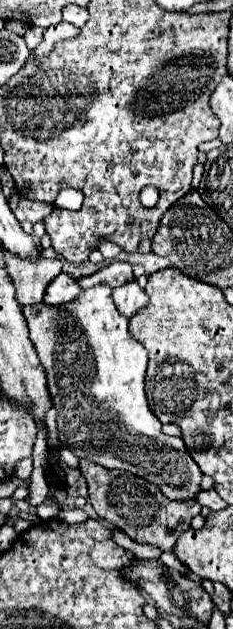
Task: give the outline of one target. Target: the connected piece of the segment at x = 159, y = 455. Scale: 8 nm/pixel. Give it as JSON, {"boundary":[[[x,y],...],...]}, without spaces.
{"boundary":[[[99,284],[83,290],[77,300],[71,300],[61,308],[49,308],[45,302],[23,308],[31,342],[35,344],[39,360],[45,368],[47,388],[51,392],[53,406],[57,408],[59,442],[65,444],[77,458],[87,458],[105,468],[119,468],[135,476],[143,476],[151,484],[159,486],[171,500],[195,500],[201,490],[199,482],[203,474],[189,456],[185,442],[163,434],[163,424],[149,410],[143,386],[147,352],[141,348],[139,340],[129,336],[129,320],[117,312],[111,294],[113,288],[109,288],[109,284]]]}

